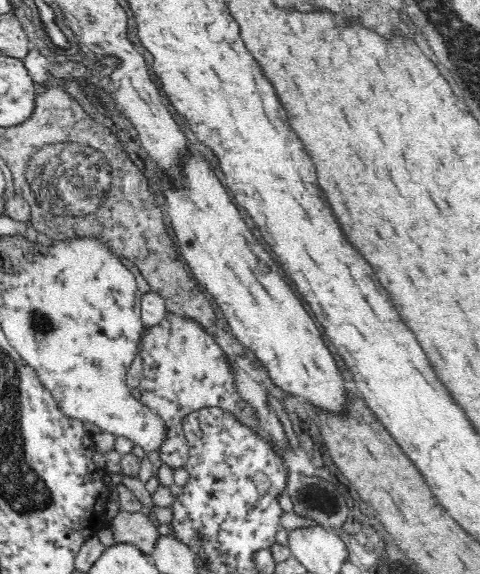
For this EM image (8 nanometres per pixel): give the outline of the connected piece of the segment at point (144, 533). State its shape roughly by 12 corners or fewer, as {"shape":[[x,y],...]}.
{"shape":[[121,510],[109,527],[115,543],[146,555],[160,536],[146,511]]}

